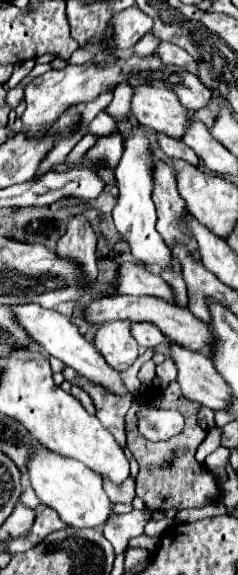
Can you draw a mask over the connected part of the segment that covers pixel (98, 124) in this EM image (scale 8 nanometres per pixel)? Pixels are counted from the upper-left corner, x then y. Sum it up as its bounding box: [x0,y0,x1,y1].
[89,112,119,136]

